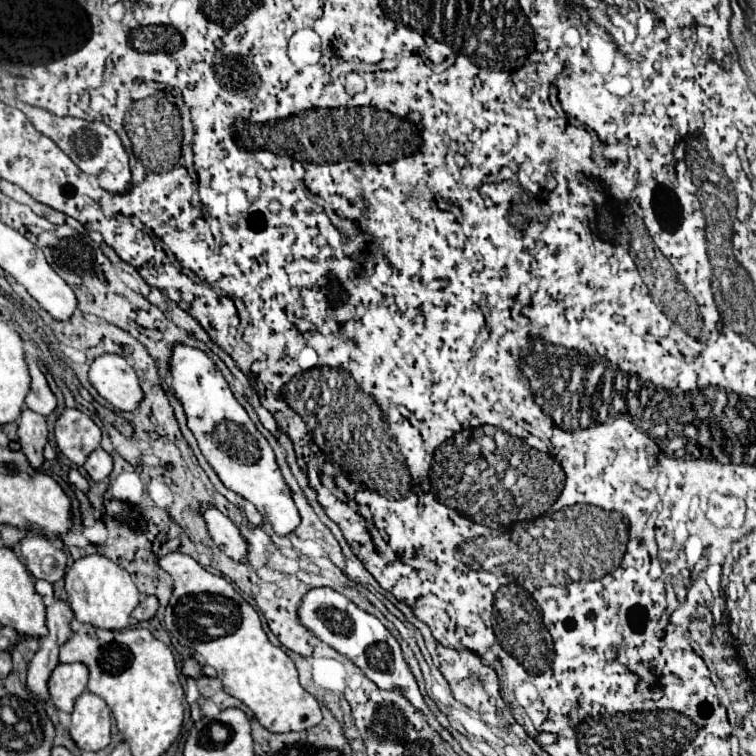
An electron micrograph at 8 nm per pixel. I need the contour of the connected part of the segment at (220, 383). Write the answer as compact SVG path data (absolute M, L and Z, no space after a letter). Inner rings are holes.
M175 343L171 349L169 375L173 377L173 393L183 405L187 427L193 431L199 449L207 463L215 469L223 485L243 499L251 501L257 511L273 525L277 535L287 535L299 525L299 513L291 499L291 489L281 477L273 449L257 431L247 411L233 397L225 377L217 365L201 351L189 345Z

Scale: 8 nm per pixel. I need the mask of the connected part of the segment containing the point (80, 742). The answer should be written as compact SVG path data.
M89 691L81 693L75 699L69 735L83 751L107 747L111 741L111 711L107 703Z

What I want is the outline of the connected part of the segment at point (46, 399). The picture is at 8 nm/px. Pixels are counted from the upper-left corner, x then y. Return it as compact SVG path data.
M25 355L27 357L27 367L29 367L29 375L31 375L31 391L29 395L25 397L25 405L29 409L33 409L35 413L41 413L41 415L49 415L53 413L53 409L57 407L57 401L55 401L55 395L51 393L49 385L47 385L47 379L45 375L41 373L41 369L37 367L35 359L31 355Z

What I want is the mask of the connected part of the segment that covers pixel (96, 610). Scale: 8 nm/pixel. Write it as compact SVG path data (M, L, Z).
M87 555L77 559L65 573L65 591L69 605L81 623L91 623L99 629L125 629L131 623L131 611L139 605L139 589L131 575L105 555Z

